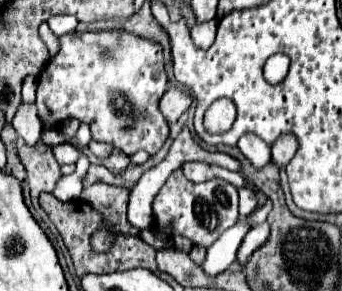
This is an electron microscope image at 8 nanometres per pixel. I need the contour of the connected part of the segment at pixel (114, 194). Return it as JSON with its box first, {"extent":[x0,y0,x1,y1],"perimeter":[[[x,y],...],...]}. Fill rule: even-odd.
{"extent":[82,183,138,235],"perimeter":[[[96,183],[82,191],[82,199],[104,215],[114,233],[118,231],[124,235],[138,235],[138,229],[132,227],[126,219],[126,207],[128,207],[126,189],[112,187],[106,183]]]}

